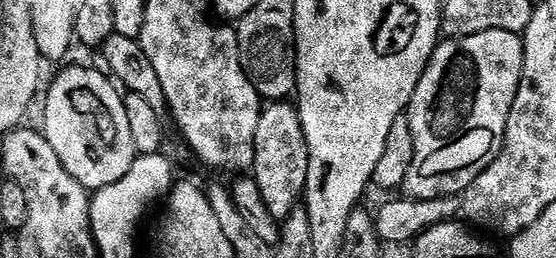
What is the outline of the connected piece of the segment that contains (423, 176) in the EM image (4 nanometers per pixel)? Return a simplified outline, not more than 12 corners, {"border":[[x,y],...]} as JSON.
{"border":[[505,30],[444,40],[406,111],[409,198],[492,163],[524,79]]}

